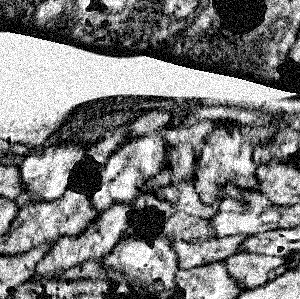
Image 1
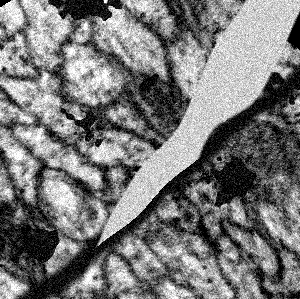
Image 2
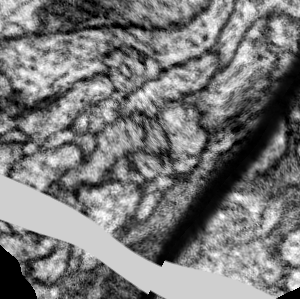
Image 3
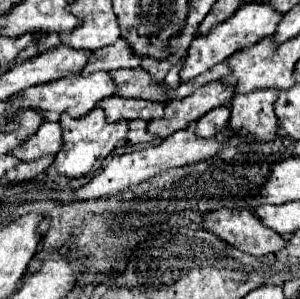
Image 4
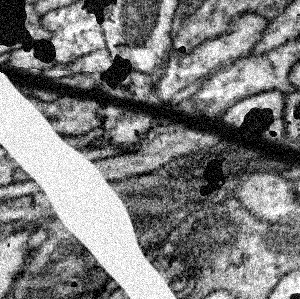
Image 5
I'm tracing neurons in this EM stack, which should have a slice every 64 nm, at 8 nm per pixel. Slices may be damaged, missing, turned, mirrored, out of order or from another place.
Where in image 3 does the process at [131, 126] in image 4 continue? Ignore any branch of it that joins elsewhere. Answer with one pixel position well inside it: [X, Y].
[146, 167]

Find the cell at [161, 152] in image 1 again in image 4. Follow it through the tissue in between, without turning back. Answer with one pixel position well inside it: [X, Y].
[179, 114]

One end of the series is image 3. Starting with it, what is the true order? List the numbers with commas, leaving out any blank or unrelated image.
3, 2, 1, 5, 4

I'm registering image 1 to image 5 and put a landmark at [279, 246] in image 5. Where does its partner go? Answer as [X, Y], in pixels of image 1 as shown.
[70, 20]

